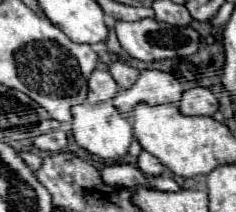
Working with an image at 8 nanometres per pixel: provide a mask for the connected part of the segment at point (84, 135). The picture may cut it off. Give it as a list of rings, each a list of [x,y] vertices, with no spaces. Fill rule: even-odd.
[[[101,102],[101,104],[79,104],[71,108],[73,120],[71,120],[71,132],[75,142],[85,148],[87,152],[103,158],[103,160],[119,160],[123,154],[127,154],[127,148],[131,144],[131,126],[129,120],[123,118],[113,104]]]

